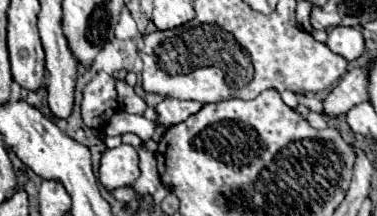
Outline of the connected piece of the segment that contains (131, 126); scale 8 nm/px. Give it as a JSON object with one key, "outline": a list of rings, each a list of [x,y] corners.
{"outline":[[[117,111],[107,127],[105,127],[105,135],[123,135],[123,133],[135,133],[139,135],[143,141],[151,139],[155,135],[155,121],[145,119],[143,115],[131,115],[125,111]]]}

